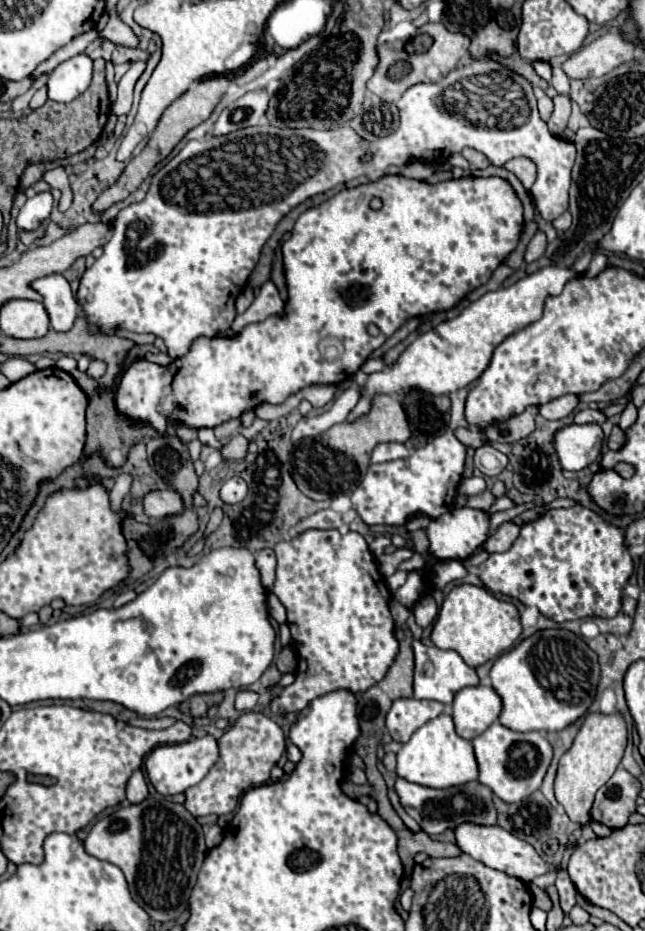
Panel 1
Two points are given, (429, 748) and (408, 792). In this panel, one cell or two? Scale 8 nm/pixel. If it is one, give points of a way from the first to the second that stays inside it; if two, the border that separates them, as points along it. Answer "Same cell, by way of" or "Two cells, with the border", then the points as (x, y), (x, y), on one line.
Two cells, with the border (397, 777), (406, 779), (410, 783), (431, 787), (432, 789), (448, 789), (448, 787), (464, 785), (464, 783), (478, 780)

